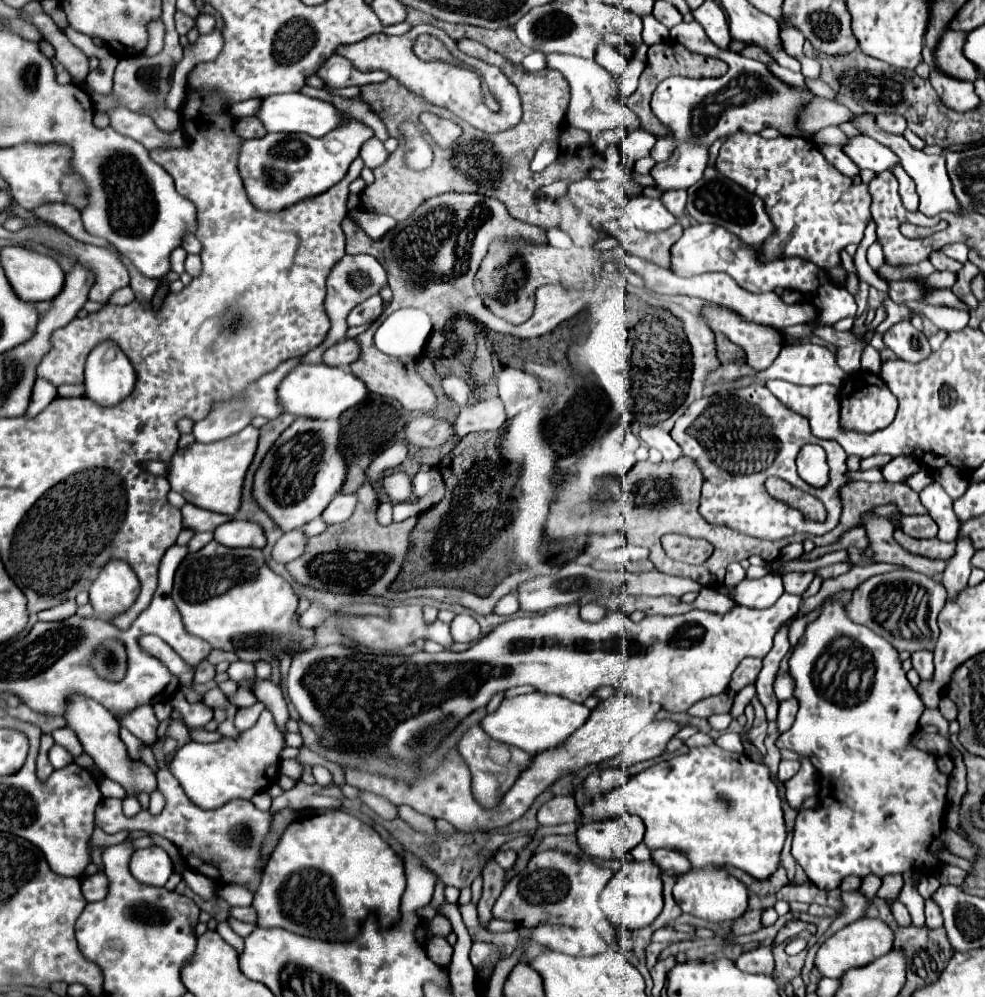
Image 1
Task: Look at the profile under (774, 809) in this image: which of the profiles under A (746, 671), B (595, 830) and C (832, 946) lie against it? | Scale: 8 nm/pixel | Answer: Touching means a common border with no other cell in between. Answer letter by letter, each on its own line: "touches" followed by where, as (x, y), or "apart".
A: apart
B: touches (621, 815)
C: apart

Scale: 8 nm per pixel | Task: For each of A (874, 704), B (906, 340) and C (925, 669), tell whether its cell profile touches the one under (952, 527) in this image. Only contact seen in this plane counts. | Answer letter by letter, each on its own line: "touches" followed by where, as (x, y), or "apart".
A: apart
B: apart
C: apart

